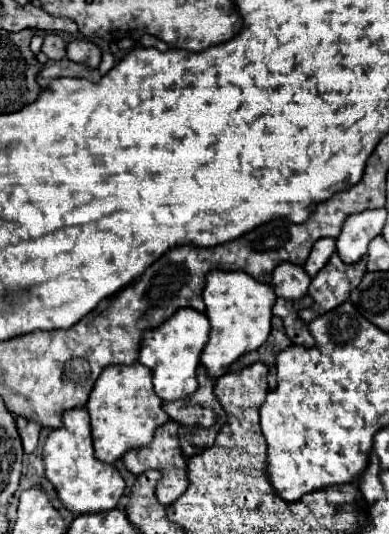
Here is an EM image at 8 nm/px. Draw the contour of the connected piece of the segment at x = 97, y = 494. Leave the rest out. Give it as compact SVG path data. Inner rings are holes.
M84 405L78 409L70 409L66 415L62 415L62 427L50 431L44 443L42 457L46 465L46 477L54 483L62 505L76 515L114 509L124 495L126 483L118 469L110 463L100 461L94 455L90 417Z

